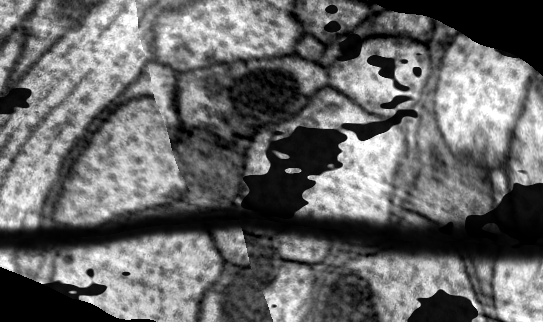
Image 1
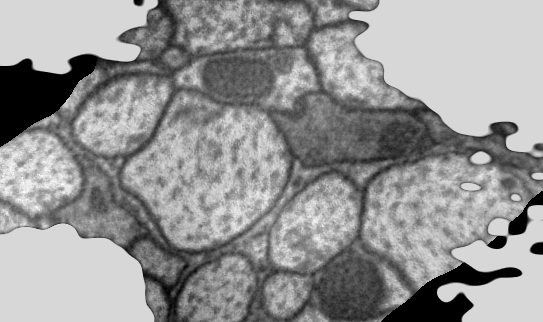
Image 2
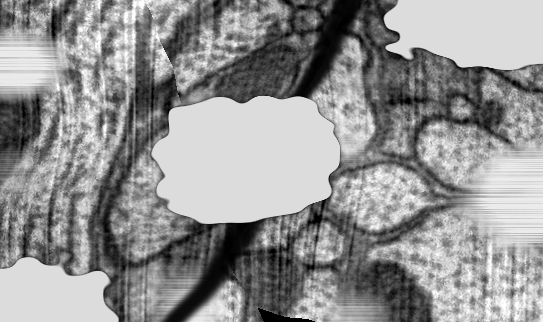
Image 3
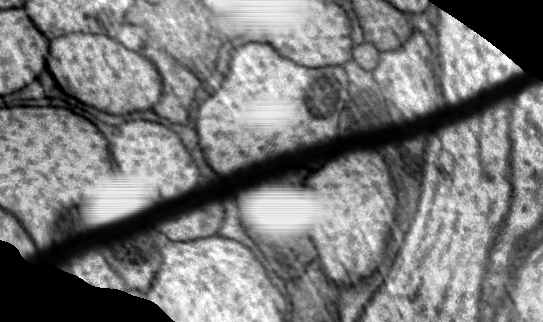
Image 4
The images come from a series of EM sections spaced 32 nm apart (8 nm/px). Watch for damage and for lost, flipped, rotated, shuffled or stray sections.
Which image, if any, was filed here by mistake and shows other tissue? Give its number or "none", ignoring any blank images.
none

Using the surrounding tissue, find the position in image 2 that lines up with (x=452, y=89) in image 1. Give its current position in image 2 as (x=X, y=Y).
(x=60, y=161)

